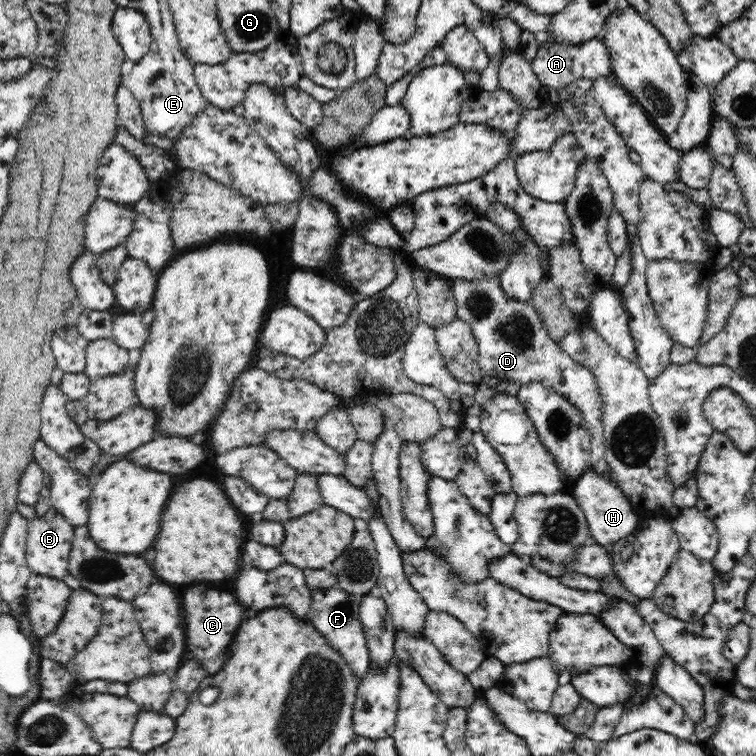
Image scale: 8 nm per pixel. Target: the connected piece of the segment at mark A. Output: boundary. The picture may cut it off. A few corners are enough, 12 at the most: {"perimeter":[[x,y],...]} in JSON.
{"perimeter":[[602,38],[539,42],[532,72],[544,88],[612,74]]}

